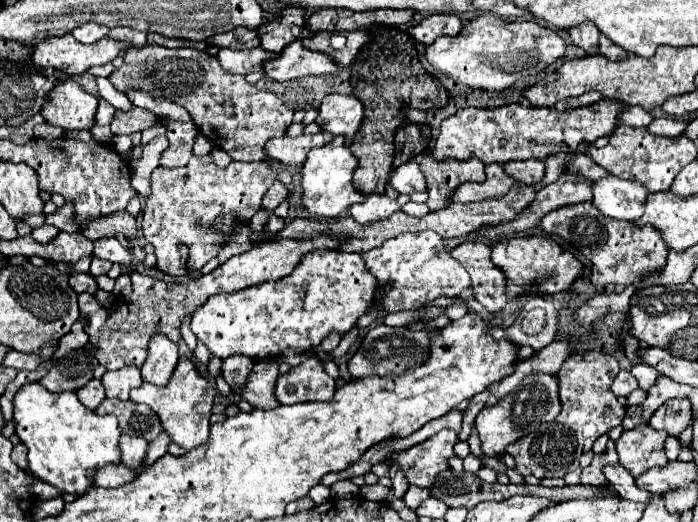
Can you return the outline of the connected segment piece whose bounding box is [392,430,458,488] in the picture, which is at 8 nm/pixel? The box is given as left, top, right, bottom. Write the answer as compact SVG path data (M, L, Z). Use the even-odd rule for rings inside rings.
M442 430L410 450L392 454L392 460L404 470L410 484L430 488L434 478L448 470L448 458L454 456L456 442L454 430Z

